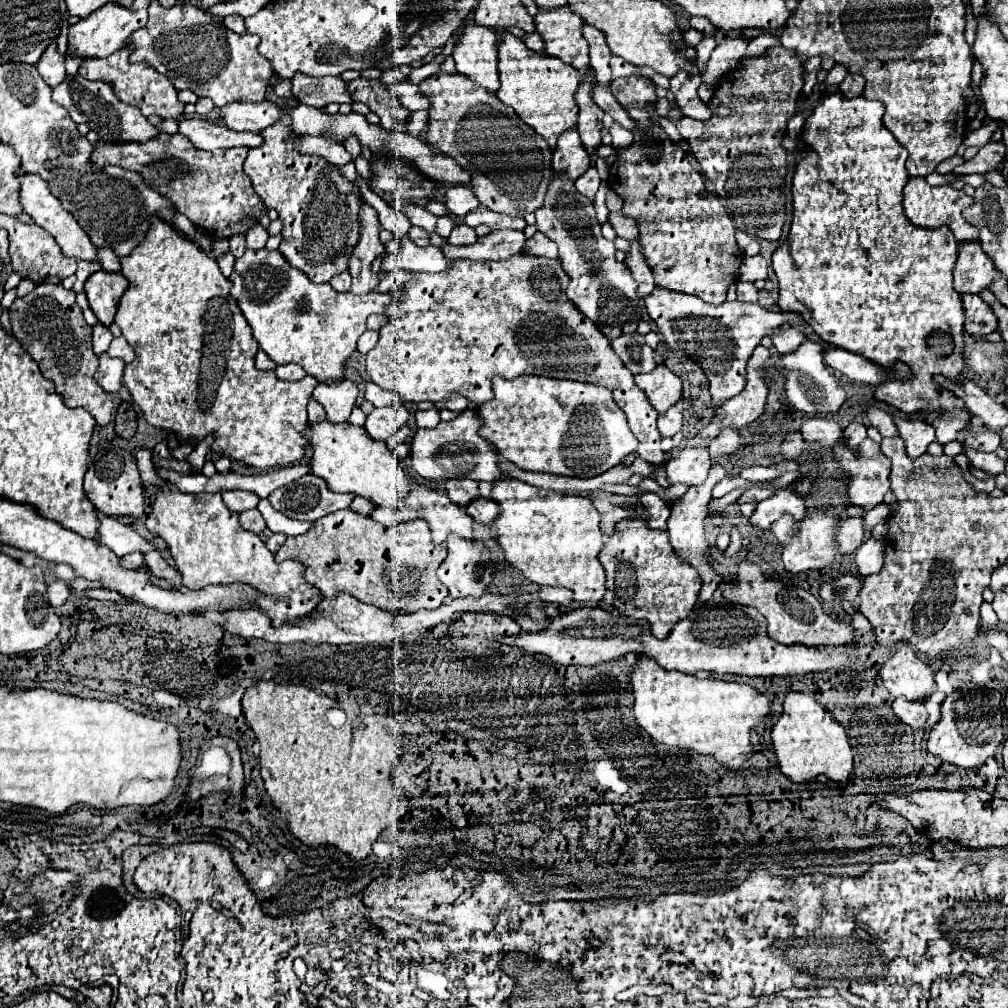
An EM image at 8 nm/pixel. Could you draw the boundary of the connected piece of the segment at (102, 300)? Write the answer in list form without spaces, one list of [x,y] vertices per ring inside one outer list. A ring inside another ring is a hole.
[[[97,271],[85,281],[85,293],[89,299],[89,307],[97,315],[99,323],[109,327],[113,323],[117,303],[127,289],[127,279],[121,273]]]

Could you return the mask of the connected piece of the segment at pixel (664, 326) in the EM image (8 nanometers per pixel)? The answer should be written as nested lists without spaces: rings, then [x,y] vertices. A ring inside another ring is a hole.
[[[655,287],[645,297],[645,307],[649,317],[655,321],[657,329],[663,333],[667,345],[671,349],[681,349],[703,369],[711,385],[713,407],[719,407],[725,399],[737,395],[745,387],[745,367],[749,355],[765,335],[781,329],[783,325],[793,325],[799,329],[805,327],[801,313],[773,313],[755,303],[741,301],[709,305],[693,295],[685,295],[663,287]]]

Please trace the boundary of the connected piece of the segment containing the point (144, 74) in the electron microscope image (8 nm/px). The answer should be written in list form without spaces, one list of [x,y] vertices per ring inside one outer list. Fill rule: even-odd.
[[[127,45],[127,47],[121,47],[119,51],[115,51],[109,57],[103,57],[103,59],[95,59],[95,57],[83,59],[81,67],[79,67],[79,75],[83,75],[85,79],[91,79],[91,81],[109,83],[113,87],[115,95],[123,103],[139,107],[145,117],[159,115],[163,119],[173,119],[173,117],[181,115],[183,113],[183,103],[177,99],[177,89],[173,87],[173,83],[169,83],[169,79],[165,75],[157,73],[147,63],[131,63],[129,61],[131,51],[133,51],[133,47]]]

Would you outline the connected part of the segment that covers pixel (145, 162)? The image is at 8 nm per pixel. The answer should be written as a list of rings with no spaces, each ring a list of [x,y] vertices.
[[[159,133],[145,143],[97,141],[91,159],[101,167],[117,165],[139,173],[147,187],[167,197],[177,211],[187,215],[195,225],[203,227],[213,237],[229,239],[233,235],[245,235],[267,211],[261,199],[253,193],[251,179],[243,171],[247,151],[247,147],[201,151],[181,133]]]

